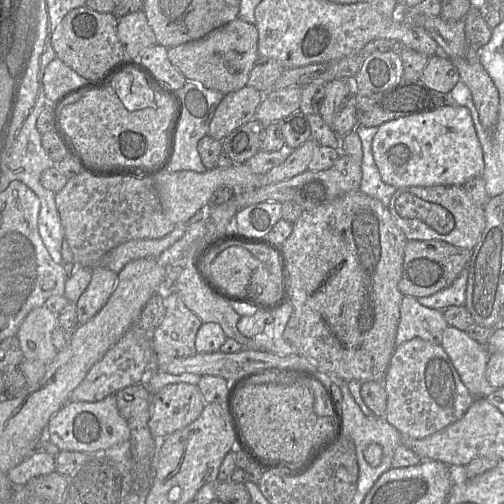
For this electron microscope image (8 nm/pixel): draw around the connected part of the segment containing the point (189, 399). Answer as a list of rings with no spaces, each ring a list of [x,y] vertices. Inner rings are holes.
[[[168,384],[152,394],[149,430],[155,440],[162,440],[196,420],[205,406],[197,384]]]

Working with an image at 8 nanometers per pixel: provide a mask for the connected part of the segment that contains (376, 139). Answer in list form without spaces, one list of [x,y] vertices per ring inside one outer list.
[[[446,105],[381,124],[372,140],[372,152],[382,180],[396,188],[463,186],[469,179],[482,176],[485,169],[471,113],[459,105]]]

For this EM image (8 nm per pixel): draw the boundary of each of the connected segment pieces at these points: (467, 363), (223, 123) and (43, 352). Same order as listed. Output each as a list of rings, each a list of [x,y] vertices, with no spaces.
[[[448,325],[440,345],[453,363],[461,381],[474,398],[486,398],[491,388],[485,372],[491,352],[465,331]]]
[[[251,86],[224,94],[210,122],[208,135],[221,141],[233,130],[254,118],[264,93]]]
[[[46,305],[30,311],[17,333],[24,359],[51,362],[58,353],[52,343],[52,332],[58,325],[56,314]]]

